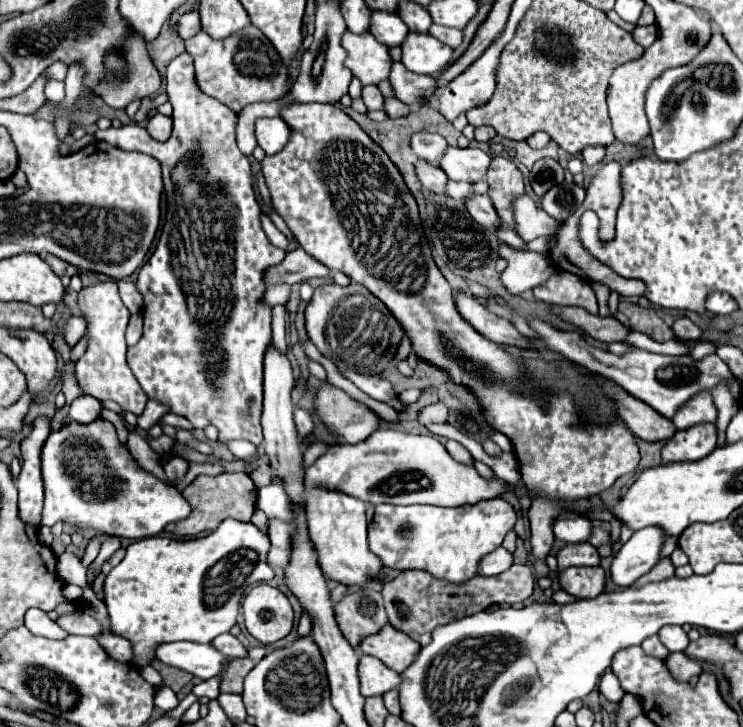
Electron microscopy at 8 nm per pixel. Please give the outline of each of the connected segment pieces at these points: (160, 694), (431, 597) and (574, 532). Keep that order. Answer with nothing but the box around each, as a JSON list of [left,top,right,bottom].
[[155,685,177,711],[381,565,535,645],[553,511,593,543]]

